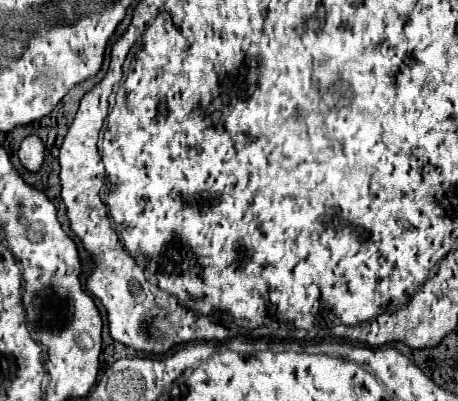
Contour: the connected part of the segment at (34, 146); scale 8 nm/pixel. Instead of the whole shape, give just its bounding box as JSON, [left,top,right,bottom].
[19,135,45,171]

